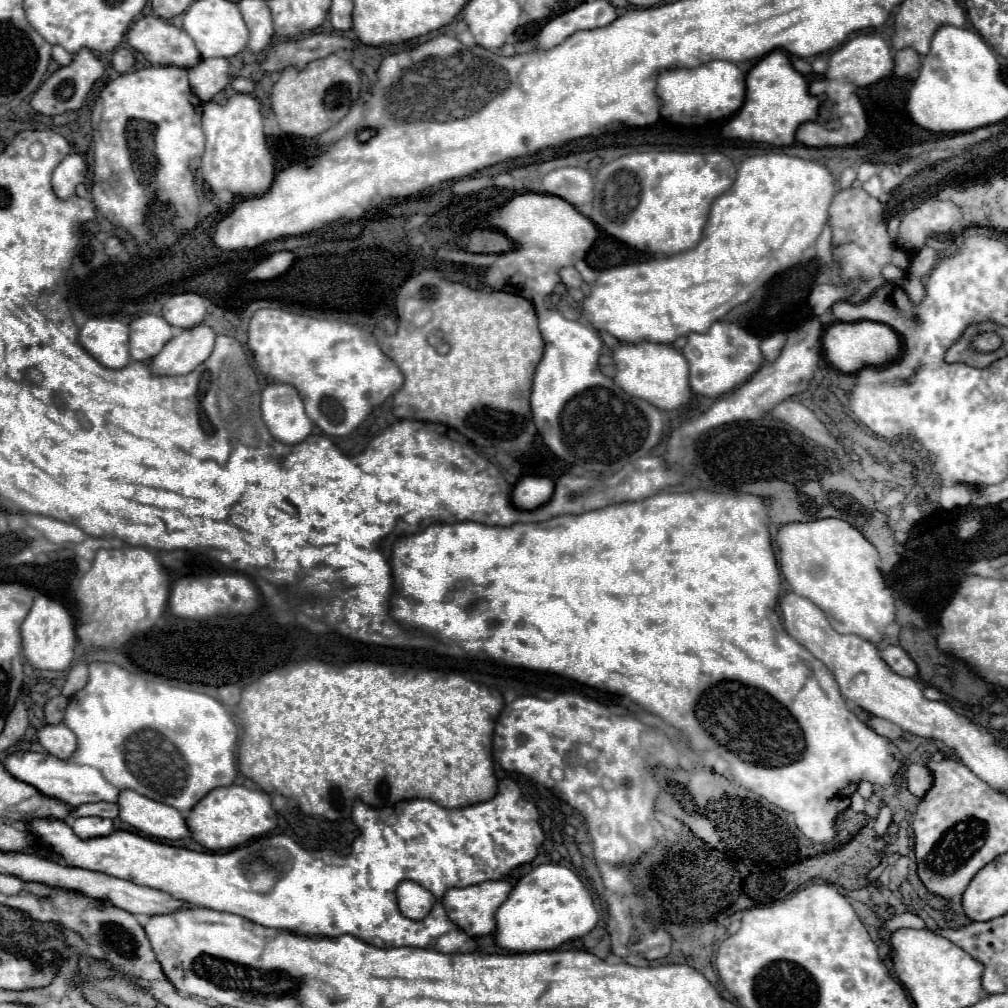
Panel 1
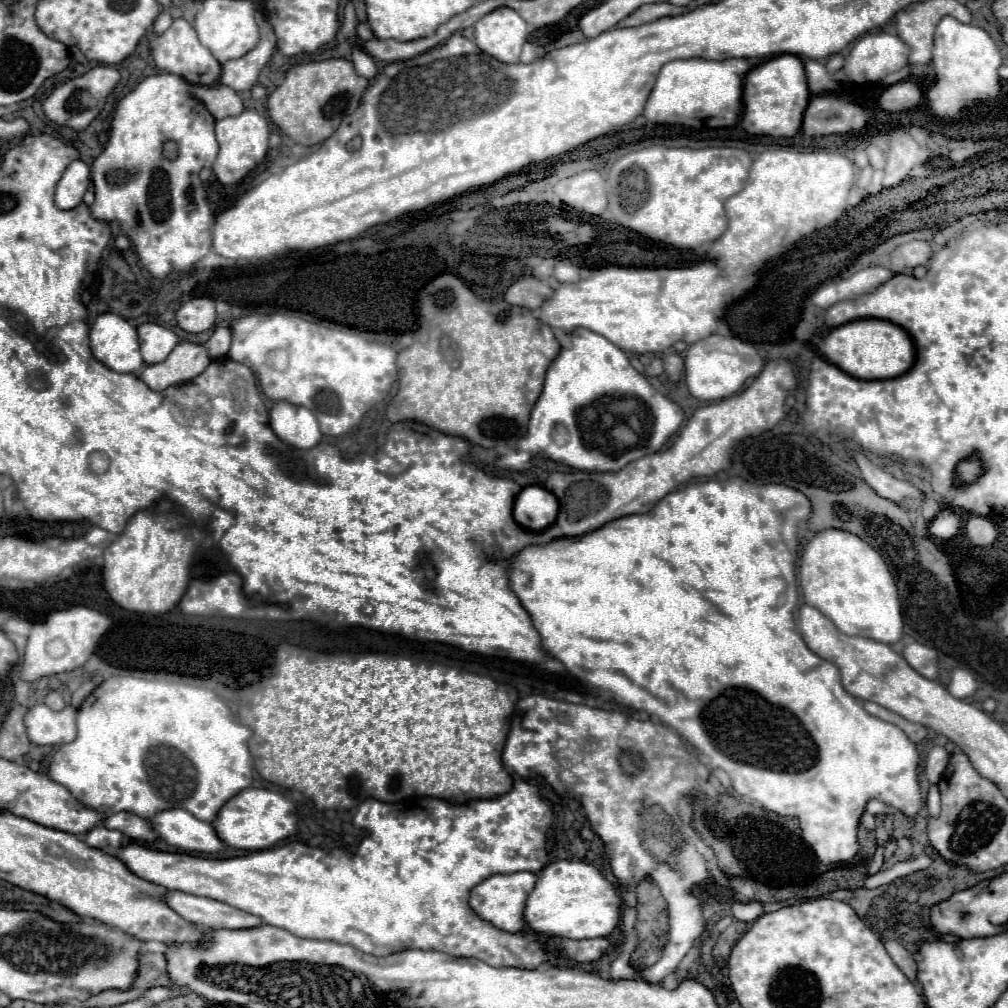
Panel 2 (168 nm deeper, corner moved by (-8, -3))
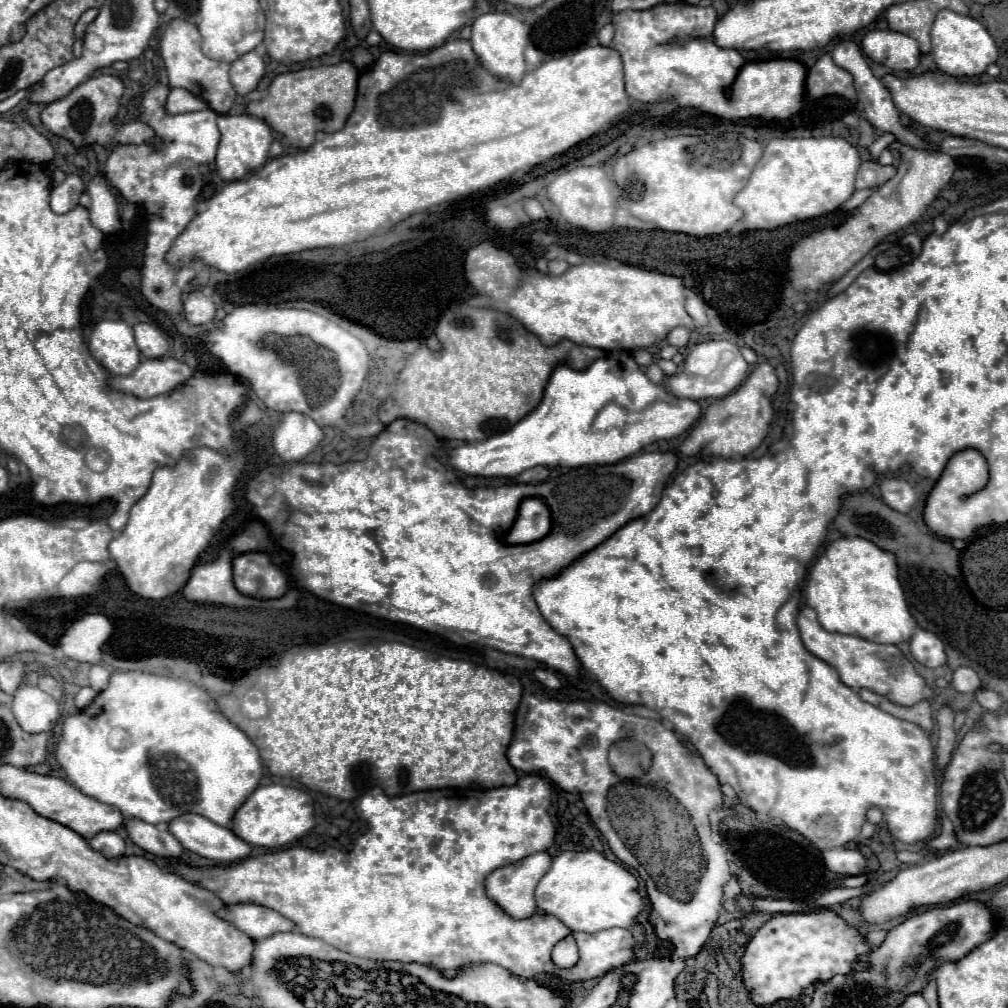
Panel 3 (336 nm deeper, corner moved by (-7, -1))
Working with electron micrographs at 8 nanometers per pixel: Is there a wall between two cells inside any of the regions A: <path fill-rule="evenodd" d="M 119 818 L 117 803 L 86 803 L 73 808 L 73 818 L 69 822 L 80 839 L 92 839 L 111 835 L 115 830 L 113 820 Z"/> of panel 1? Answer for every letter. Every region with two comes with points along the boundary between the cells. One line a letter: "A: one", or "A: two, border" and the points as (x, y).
A: two, border (73, 818), (79, 816), (99, 816), (112, 820)

